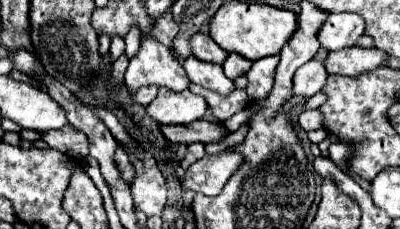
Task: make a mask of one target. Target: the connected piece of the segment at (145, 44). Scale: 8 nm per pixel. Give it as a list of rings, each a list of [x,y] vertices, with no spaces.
[[[151,37],[141,41],[139,53],[129,61],[125,73],[125,85],[129,93],[135,93],[145,85],[161,85],[173,91],[185,91],[189,83],[191,79],[187,77],[181,63],[173,59],[171,49],[163,47]]]

